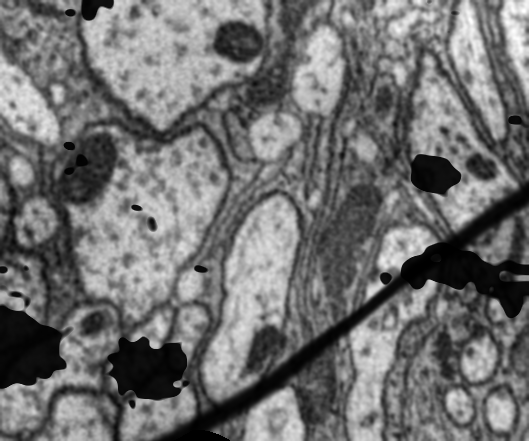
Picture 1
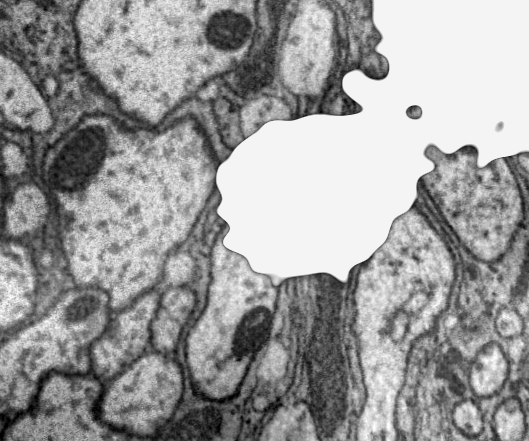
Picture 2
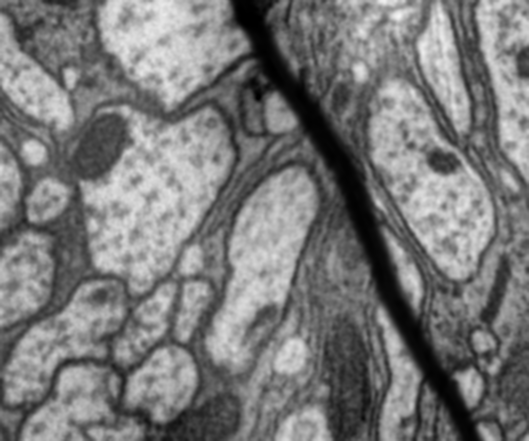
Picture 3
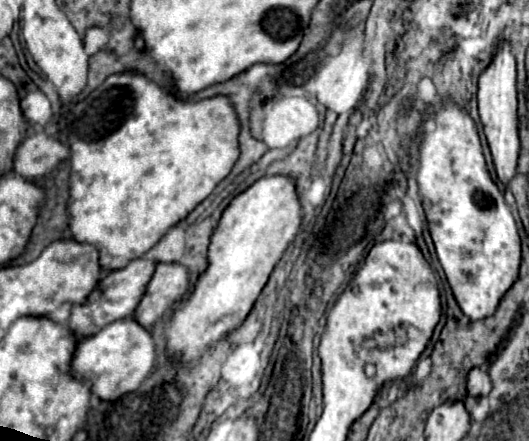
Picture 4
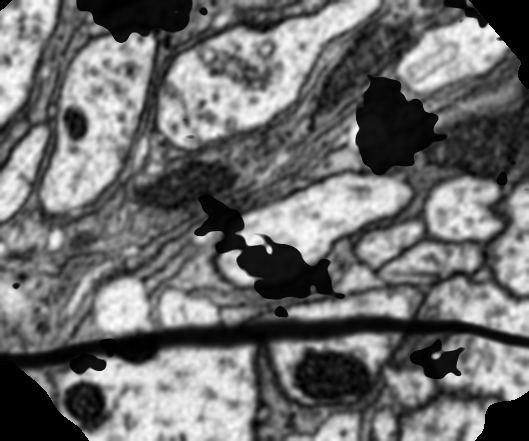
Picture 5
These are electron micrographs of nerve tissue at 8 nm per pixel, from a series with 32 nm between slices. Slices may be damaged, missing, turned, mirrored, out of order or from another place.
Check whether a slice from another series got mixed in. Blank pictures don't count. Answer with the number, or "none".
none

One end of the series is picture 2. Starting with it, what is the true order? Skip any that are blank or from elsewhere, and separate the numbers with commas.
2, 1, 3, 4, 5

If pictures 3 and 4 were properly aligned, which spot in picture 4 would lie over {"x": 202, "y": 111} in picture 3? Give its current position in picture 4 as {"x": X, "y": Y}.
{"x": 214, "y": 104}

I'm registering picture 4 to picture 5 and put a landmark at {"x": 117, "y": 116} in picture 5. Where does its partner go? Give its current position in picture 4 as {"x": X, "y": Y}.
{"x": 454, "y": 231}

